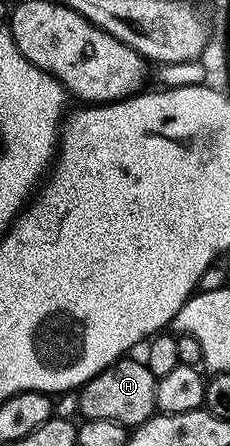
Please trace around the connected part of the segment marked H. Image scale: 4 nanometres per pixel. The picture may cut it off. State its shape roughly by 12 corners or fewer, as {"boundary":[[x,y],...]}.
{"boundary":[[123,356],[81,387],[79,413],[133,428],[154,417],[145,361]]}

